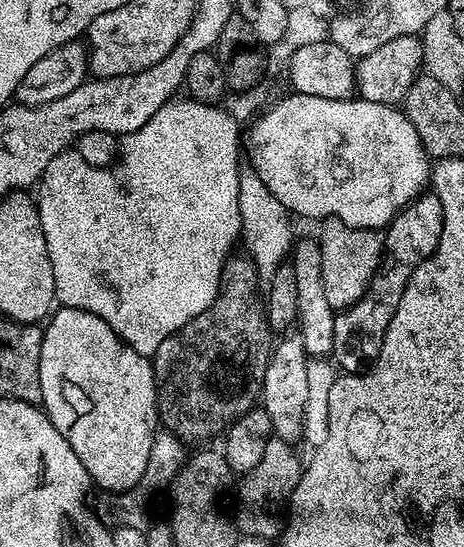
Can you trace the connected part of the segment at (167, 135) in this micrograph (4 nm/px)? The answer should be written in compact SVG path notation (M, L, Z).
M179 95L174 99L166 101L161 109L153 115L153 119L149 119L149 123L145 123L145 127L141 127L136 133L130 134L129 139L124 140L121 145L121 152L114 165L102 169L101 167L93 167L89 163L85 163L85 159L81 159L78 151L68 151L57 155L53 159L53 163L49 163L49 167L45 167L42 177L37 182L37 204L39 214L41 215L41 227L45 231L45 243L49 247L49 259L53 263L53 279L55 280L55 299L60 306L69 309L80 309L81 311L89 311L93 315L97 315L101 319L105 319L105 323L109 323L109 327L113 327L113 331L121 338L126 345L133 347L133 351L137 351L141 356L151 359L154 358L157 347L161 347L161 343L165 343L165 339L169 339L169 335L173 335L181 327L185 327L185 323L189 323L193 319L197 319L197 315L201 315L201 311L205 311L211 304L215 302L216 295L219 294L219 282L223 279L223 268L225 263L232 256L231 248L237 245L241 237L241 226L239 224L239 204L237 203L237 195L239 194L239 171L241 162L239 162L239 125L235 122L235 117L231 113L226 113L223 107L214 105L202 105L199 101L191 100L190 96Z

